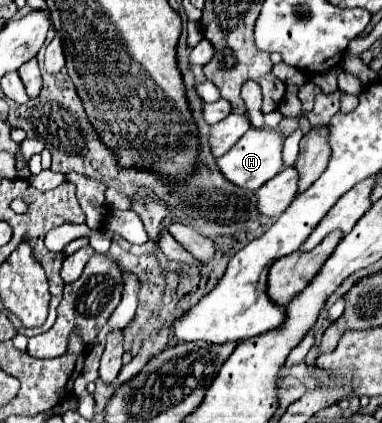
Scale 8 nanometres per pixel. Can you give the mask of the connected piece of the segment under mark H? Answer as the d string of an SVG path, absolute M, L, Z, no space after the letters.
M252 127L250 131L246 131L246 135L238 141L238 145L234 145L234 149L230 149L230 153L222 155L218 159L218 167L220 171L226 175L228 181L232 181L234 185L240 185L244 189L260 189L266 181L270 181L272 177L276 177L282 167L282 147L284 147L284 139L286 135L282 135L280 129L272 129L272 127Z

